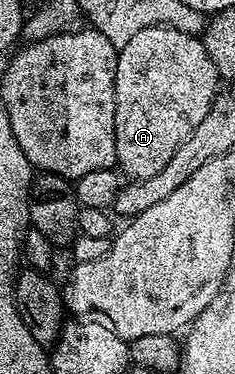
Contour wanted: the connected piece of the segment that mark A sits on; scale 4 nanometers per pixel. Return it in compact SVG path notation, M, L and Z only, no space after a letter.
M152 27L135 33L127 45L120 47L115 69L115 153L120 174L135 180L159 173L159 169L171 161L175 149L195 133L195 125L207 117L219 94L217 83L219 76L215 65L198 36L170 27Z

